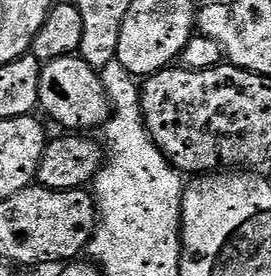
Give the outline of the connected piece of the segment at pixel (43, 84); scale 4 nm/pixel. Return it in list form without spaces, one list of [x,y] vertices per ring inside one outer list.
[[[77,54],[56,58],[42,65],[38,103],[41,111],[46,111],[62,130],[101,129],[112,115],[101,75]]]

